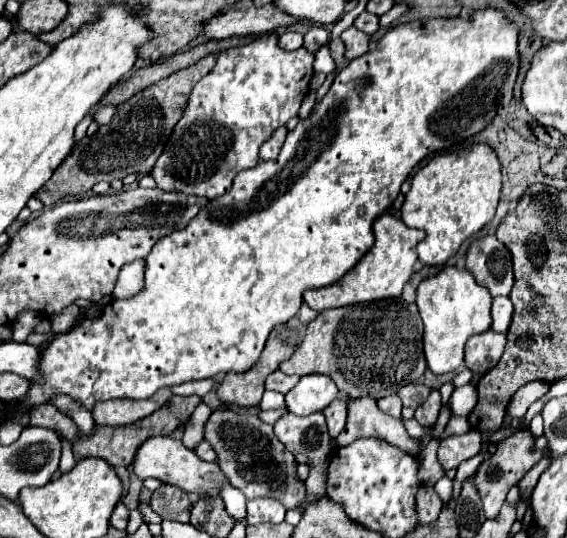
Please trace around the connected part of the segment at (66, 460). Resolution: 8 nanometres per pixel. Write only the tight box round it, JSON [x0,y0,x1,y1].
[55,428,76,474]

